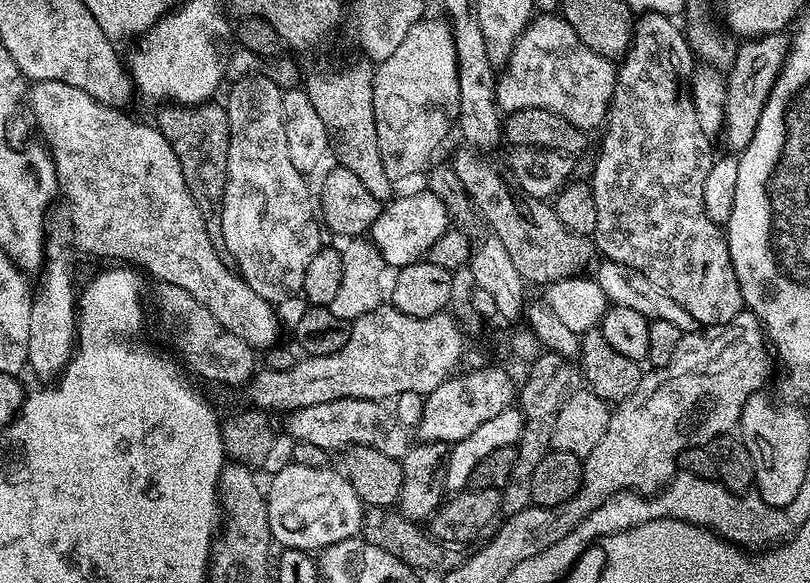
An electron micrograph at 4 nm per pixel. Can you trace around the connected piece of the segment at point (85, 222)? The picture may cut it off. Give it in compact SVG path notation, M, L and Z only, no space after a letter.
M37 80L31 85L30 116L38 132L40 127L39 135L46 141L56 164L56 183L62 196L64 192L68 199L77 249L80 247L92 256L113 256L116 259L113 261L139 266L145 273L157 276L161 285L186 290L230 334L238 334L254 350L267 350L277 343L276 331L280 324L272 313L273 305L254 294L248 283L214 254L214 246L206 238L202 214L186 186L182 166L159 127L139 124L119 107L100 104L86 90L57 80Z

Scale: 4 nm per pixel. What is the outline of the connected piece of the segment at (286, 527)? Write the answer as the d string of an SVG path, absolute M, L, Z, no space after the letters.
M288 464L286 469L273 473L270 486L266 488L267 516L269 528L273 541L281 548L302 549L307 552L318 552L328 548L330 545L337 544L340 541L355 539L363 531L364 514L366 511L365 505L357 496L357 492L353 488L353 484L348 480L347 475L334 471L333 467L323 468L322 470L313 470L310 466L298 466L297 464Z

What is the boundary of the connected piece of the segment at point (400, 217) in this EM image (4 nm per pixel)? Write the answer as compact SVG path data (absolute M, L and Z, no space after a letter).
M429 190L416 192L413 196L393 199L372 223L370 240L381 252L381 258L389 269L399 270L427 257L434 242L442 238L450 228L450 213L447 206Z

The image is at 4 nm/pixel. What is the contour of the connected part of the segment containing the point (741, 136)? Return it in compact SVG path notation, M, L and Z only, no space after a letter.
M776 34L748 38L736 49L736 56L732 59L732 69L726 73L726 98L722 139L729 144L733 153L739 154L750 146L754 138L754 130L758 126L758 118L764 109L764 103L768 101L768 96L772 93L772 88L776 84L776 78L780 75L782 67L782 48L780 52L780 39Z

